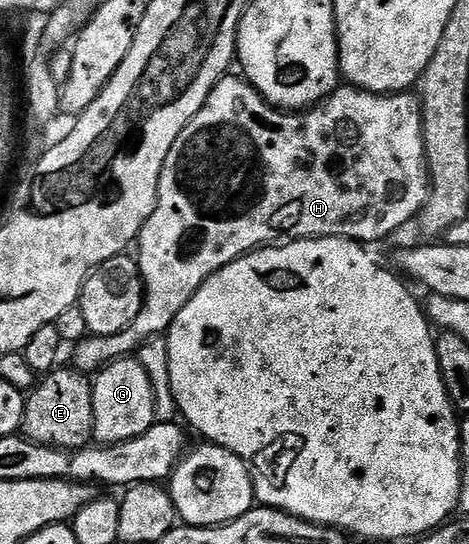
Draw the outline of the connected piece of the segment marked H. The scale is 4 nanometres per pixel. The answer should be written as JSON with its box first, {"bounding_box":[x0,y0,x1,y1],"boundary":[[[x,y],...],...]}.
{"bounding_box":[72,76,431,376],"boundary":[[[226,76],[218,80],[213,91],[207,96],[203,108],[195,112],[195,116],[179,132],[179,140],[171,144],[171,152],[167,152],[167,160],[163,164],[163,172],[159,176],[159,192],[157,193],[157,207],[155,212],[147,220],[147,224],[141,226],[141,235],[135,243],[135,257],[137,267],[141,273],[141,279],[145,285],[145,303],[139,308],[139,316],[123,328],[115,336],[86,336],[76,343],[72,365],[77,371],[86,376],[96,375],[98,370],[110,366],[120,358],[136,355],[137,349],[151,336],[164,335],[171,328],[175,316],[183,312],[183,308],[199,292],[199,288],[215,272],[219,272],[227,264],[231,264],[236,258],[241,258],[266,244],[273,244],[282,234],[282,239],[296,240],[298,238],[347,238],[362,244],[377,242],[388,234],[396,232],[400,226],[405,226],[409,221],[420,215],[425,207],[425,201],[429,198],[431,179],[429,176],[429,162],[425,159],[425,123],[421,121],[420,101],[409,102],[409,94],[372,94],[361,90],[357,86],[348,84],[338,85],[329,97],[324,98],[316,106],[310,106],[308,110],[300,112],[286,112],[278,107],[270,106],[264,98],[258,94],[257,89],[250,86],[244,77]]]}

